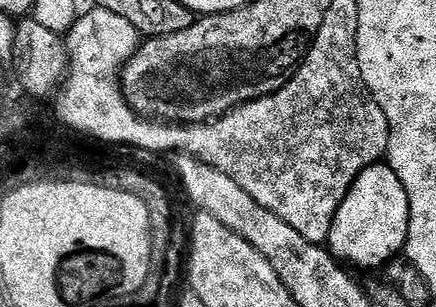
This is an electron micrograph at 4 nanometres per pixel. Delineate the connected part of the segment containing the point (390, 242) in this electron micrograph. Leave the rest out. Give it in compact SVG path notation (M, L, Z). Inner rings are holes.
M380 161L365 169L353 181L345 201L333 217L331 231L327 235L326 246L340 264L352 263L363 271L383 267L395 254L407 246L409 233L409 197L405 185L393 173L386 162Z

